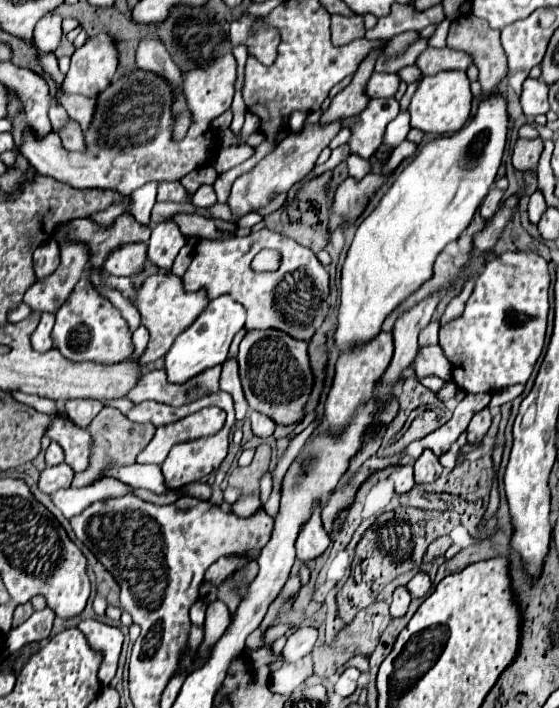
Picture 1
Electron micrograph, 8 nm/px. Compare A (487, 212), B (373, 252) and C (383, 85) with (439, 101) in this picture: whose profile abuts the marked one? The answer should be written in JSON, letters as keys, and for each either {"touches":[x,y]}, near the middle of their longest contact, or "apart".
{"A":"apart","B":{"touches":[452,132]},"C":"apart"}

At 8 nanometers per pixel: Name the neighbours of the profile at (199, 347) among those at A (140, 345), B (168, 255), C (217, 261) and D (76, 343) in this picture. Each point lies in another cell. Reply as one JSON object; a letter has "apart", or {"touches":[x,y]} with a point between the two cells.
{"A":"apart","B":"apart","C":{"touches":[236,301]},"D":"apart"}

